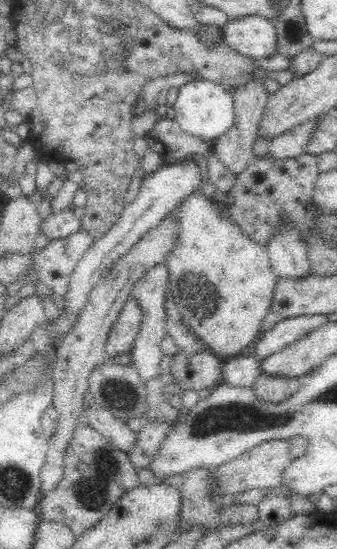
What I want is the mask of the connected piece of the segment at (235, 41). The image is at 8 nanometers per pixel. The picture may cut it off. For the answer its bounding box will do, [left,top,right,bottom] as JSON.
[221,16,278,61]

